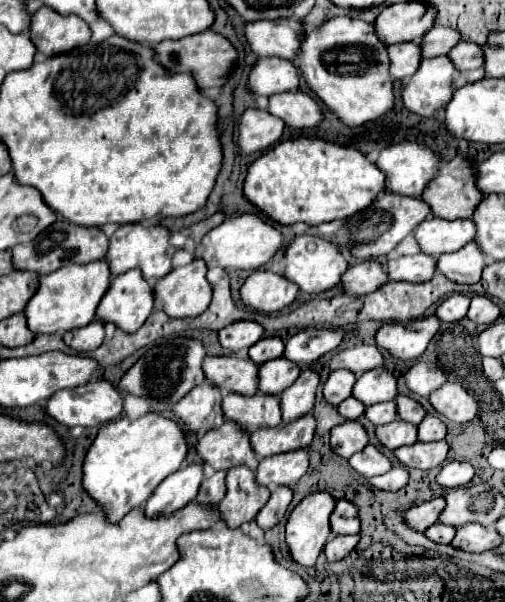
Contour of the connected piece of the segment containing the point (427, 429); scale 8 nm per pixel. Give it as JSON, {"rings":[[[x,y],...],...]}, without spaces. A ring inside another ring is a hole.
{"rings":[[[425,415],[425,419],[417,425],[419,441],[441,441],[447,435],[445,423],[435,415]]]}

